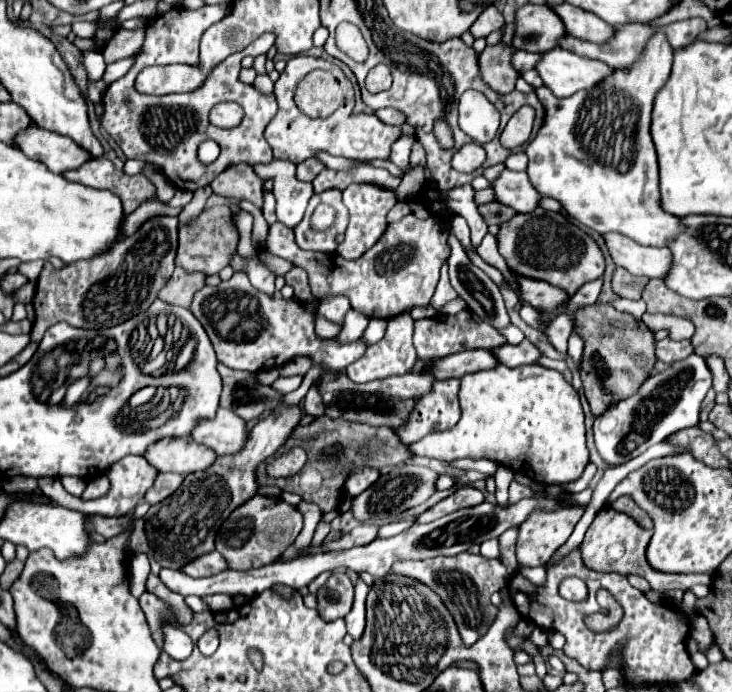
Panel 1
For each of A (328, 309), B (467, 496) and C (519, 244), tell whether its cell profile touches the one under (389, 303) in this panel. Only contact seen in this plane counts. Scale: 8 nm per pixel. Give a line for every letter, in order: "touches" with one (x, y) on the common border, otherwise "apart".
A: touches (337, 295)
B: apart
C: apart

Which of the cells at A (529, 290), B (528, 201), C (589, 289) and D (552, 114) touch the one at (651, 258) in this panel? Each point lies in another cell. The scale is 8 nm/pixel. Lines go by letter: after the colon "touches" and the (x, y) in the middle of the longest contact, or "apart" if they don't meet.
A: apart
B: apart
C: apart
D: touches (634, 240)

